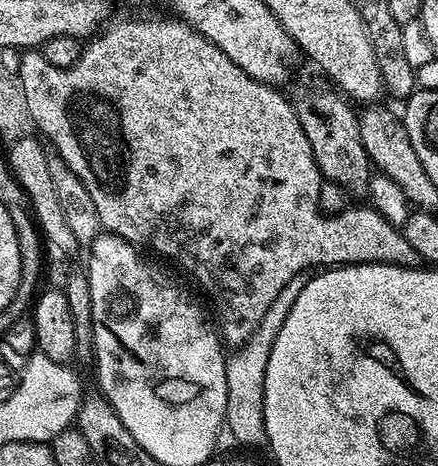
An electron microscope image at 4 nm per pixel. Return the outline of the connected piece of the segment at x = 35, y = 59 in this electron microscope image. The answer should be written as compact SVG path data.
M176 16L169 18L125 18L122 22L110 21L100 32L84 43L79 60L73 66L56 66L45 59L44 53L37 48L29 48L22 53L17 77L21 79L23 93L27 100L29 121L42 139L53 141L52 149L56 157L65 162L86 186L94 201L102 227L108 233L117 234L127 242L134 244L143 241L157 254L178 262L195 281L201 285L203 293L209 297L213 310L217 313L216 329L219 338L226 347L236 348L256 330L257 325L268 312L269 305L278 296L279 290L301 269L332 268L334 266L354 266L364 262L375 264L391 264L403 268L415 268L422 265L419 252L403 240L400 229L393 226L379 212L368 204L362 206L346 205L337 214L327 214L319 204L319 188L322 176L313 159L311 144L307 144L307 136L299 124L293 111L293 103L280 93L280 89L268 86L265 82L255 80L239 68L211 40L207 40L199 32L195 32L187 23Z

